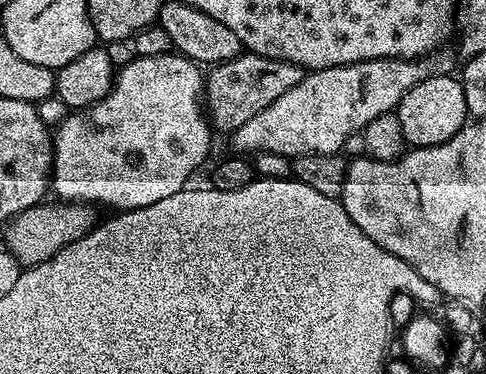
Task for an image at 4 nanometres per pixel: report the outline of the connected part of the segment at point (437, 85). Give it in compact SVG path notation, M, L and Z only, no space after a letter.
M453 74L428 76L423 82L411 86L398 102L395 115L403 126L406 145L413 148L430 148L447 142L467 123L469 111L460 79Z

